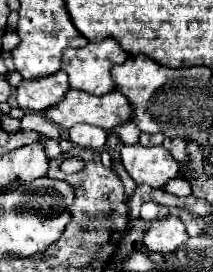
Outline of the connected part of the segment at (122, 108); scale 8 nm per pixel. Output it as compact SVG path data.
M70 90L60 104L44 110L44 116L66 130L84 122L110 132L126 122L132 122L132 104L118 90L104 96Z

